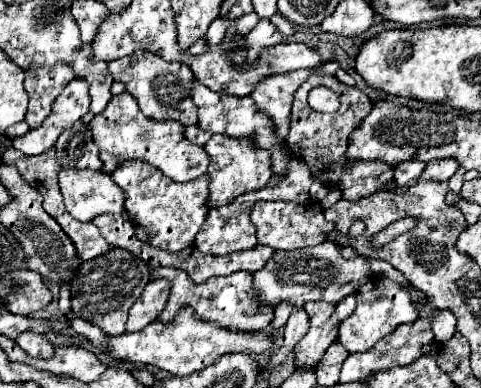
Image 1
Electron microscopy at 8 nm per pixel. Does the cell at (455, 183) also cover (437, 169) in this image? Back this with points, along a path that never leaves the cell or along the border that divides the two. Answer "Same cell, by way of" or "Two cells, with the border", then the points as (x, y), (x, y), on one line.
Two cells, with the border (447, 182), (456, 173), (456, 170), (458, 170), (459, 167)

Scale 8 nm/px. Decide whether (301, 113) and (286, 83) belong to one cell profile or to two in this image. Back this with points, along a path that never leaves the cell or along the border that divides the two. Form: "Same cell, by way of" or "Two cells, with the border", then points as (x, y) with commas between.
Two cells, with the border (284, 138), (289, 134), (291, 109), (298, 88), (312, 76), (334, 75)

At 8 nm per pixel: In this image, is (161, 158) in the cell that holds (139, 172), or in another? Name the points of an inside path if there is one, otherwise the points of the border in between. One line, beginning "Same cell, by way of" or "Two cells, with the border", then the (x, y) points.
Two cells, with the border (124, 161), (138, 159), (144, 161), (145, 163), (152, 164), (153, 167), (156, 167), (158, 168), (158, 170), (161, 170), (167, 176), (167, 178)

